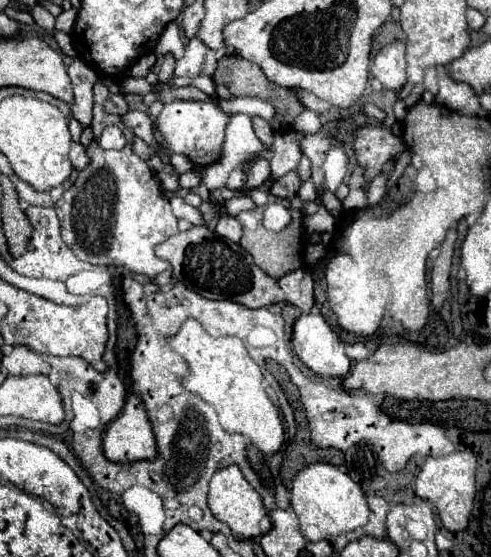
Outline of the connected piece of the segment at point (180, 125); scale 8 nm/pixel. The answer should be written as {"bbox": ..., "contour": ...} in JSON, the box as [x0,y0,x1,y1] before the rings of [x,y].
{"bbox":[158,101,230,169],"contour":[[[174,101],[164,105],[158,117],[158,131],[164,137],[164,143],[174,151],[186,155],[194,167],[204,169],[216,163],[222,157],[224,129],[230,117],[220,111],[214,103],[200,101]]]}

